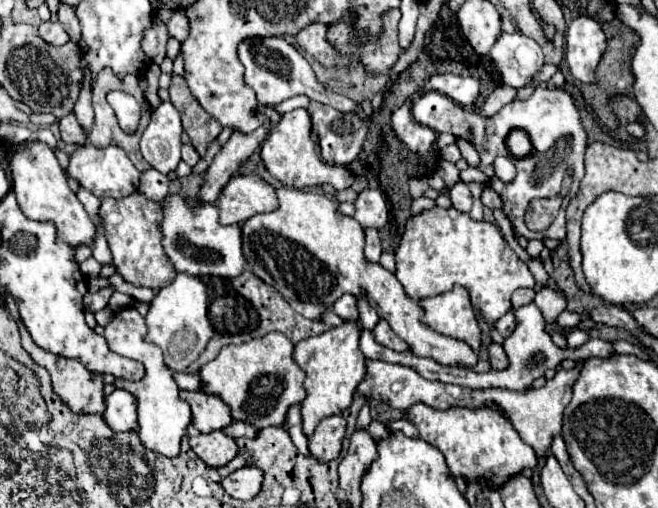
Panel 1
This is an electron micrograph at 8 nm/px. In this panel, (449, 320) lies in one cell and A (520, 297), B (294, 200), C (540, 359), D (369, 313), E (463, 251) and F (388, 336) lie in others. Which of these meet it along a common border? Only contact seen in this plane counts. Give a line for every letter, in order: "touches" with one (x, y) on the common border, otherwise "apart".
A: apart
B: touches (442, 333)
C: apart
D: apart
E: touches (452, 288)
F: apart

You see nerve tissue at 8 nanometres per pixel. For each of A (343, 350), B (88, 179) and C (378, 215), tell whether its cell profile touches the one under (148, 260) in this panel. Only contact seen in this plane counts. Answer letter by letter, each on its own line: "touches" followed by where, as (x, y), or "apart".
A: apart
B: touches (119, 197)
C: apart

